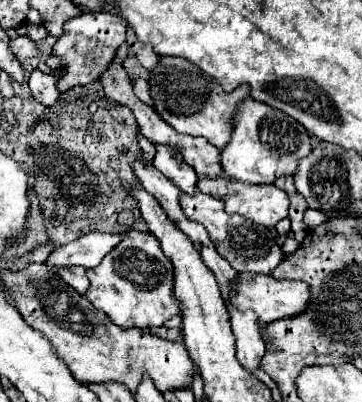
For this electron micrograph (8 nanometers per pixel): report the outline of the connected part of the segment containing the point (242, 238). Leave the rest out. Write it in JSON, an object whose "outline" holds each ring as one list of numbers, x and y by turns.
{"outline":[[197,191,195,195,181,193,179,203,183,205,183,213,185,213,187,219,191,219,195,223,201,223,207,229,215,249,219,251,221,257,225,257,231,263,231,267,235,271,239,271,239,273,255,271,255,273,271,275,273,269,283,259,283,251,277,247,277,243,275,243,275,239,273,239,273,235,271,235,271,231,267,227,257,225,257,223,253,223,251,219,247,219,243,215,225,213,223,201]]}

